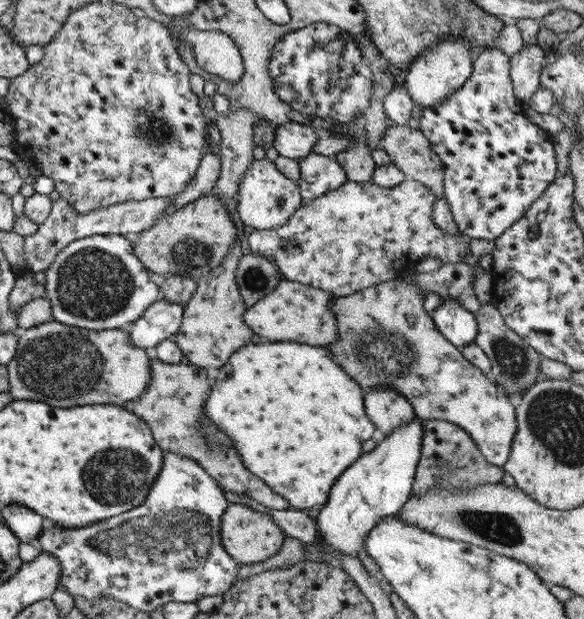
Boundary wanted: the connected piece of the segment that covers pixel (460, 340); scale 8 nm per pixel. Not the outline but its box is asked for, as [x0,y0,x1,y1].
[429,294,477,349]

